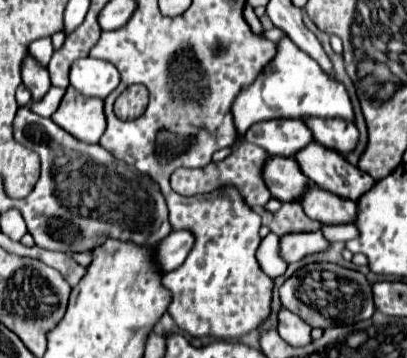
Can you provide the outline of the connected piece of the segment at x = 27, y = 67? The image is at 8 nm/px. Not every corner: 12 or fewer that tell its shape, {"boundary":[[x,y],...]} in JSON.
{"boundary":[[27,54],[21,64],[23,84],[33,100],[51,88],[47,68]]}

